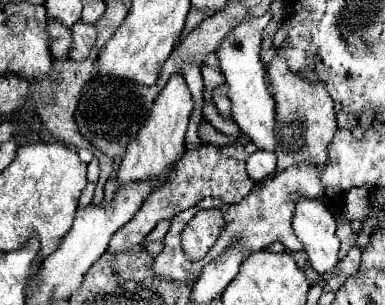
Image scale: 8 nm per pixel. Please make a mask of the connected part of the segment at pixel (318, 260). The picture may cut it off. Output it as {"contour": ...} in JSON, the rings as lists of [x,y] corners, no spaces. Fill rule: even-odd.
{"contour":[[[299,197],[295,201],[293,231],[303,243],[303,251],[309,255],[313,269],[325,275],[339,263],[339,239],[335,237],[335,217],[331,209],[319,199]]]}

